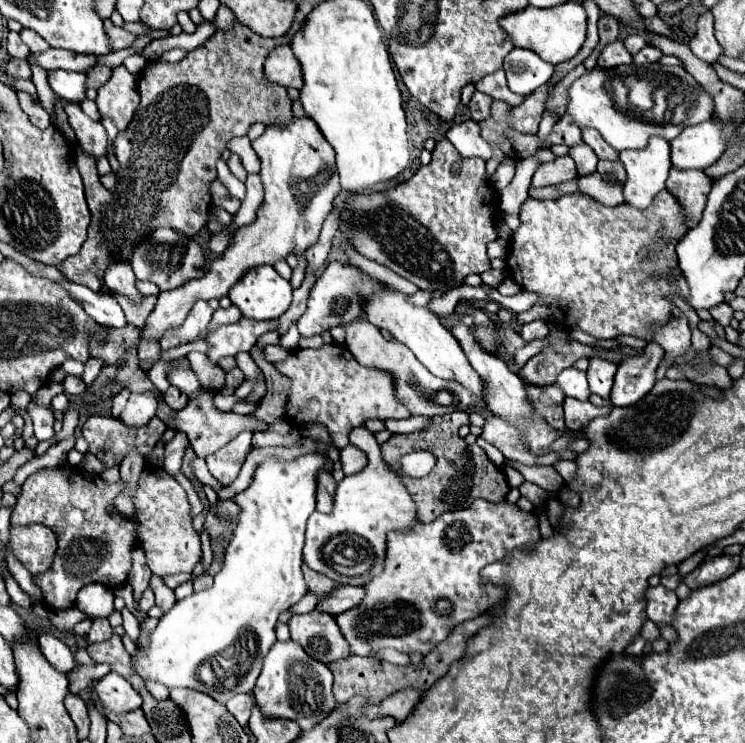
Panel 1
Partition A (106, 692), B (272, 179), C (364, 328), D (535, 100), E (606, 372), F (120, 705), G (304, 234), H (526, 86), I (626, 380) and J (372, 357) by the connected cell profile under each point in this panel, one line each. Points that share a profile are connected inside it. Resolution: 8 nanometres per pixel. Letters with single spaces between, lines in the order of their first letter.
A F
B G
C J
D
E
H
I

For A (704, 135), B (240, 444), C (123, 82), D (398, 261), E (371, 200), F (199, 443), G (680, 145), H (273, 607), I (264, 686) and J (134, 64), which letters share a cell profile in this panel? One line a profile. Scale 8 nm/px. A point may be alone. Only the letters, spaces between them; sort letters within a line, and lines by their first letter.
A G
B
C
D E
F
H
I
J

